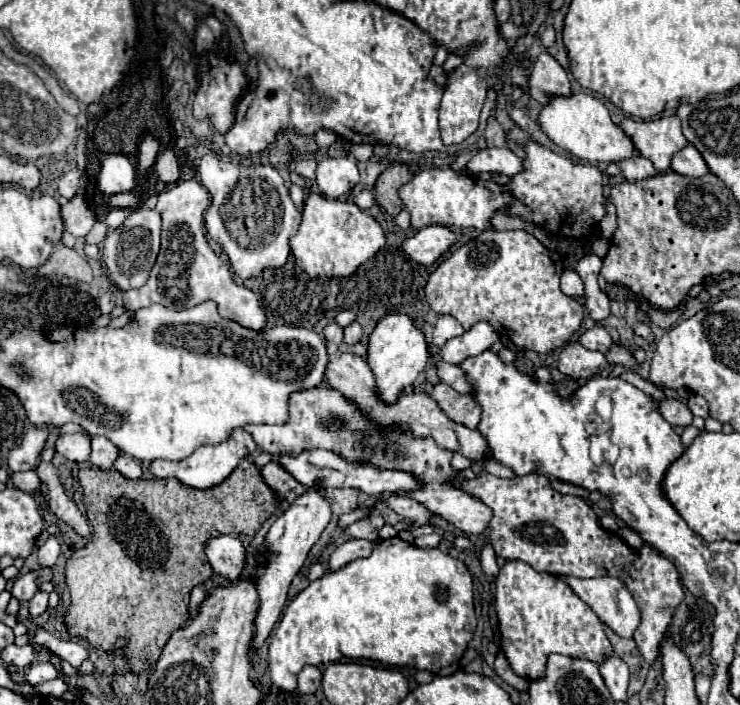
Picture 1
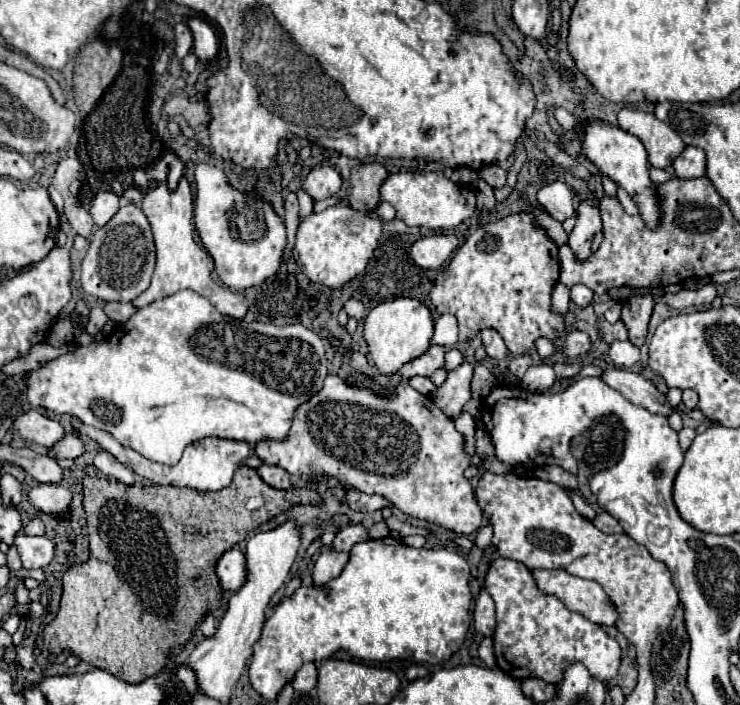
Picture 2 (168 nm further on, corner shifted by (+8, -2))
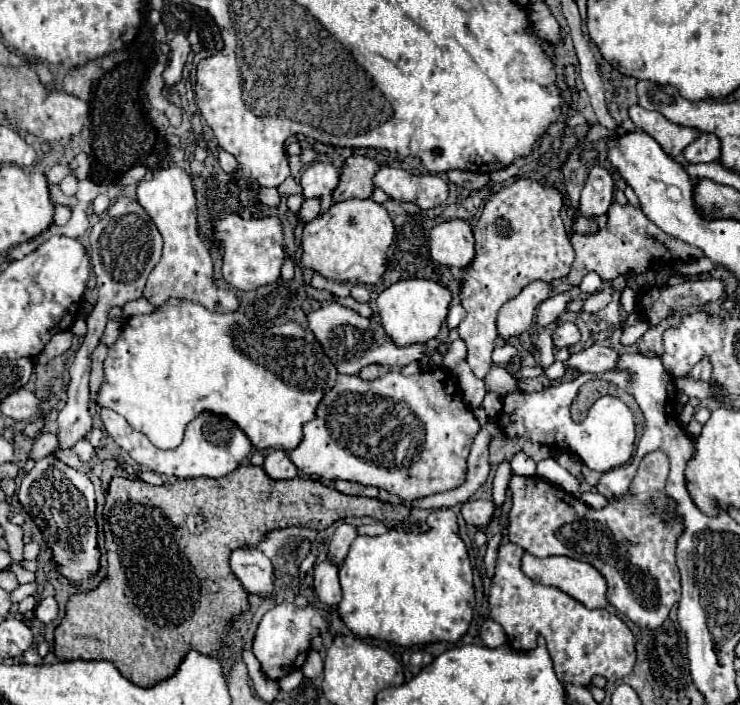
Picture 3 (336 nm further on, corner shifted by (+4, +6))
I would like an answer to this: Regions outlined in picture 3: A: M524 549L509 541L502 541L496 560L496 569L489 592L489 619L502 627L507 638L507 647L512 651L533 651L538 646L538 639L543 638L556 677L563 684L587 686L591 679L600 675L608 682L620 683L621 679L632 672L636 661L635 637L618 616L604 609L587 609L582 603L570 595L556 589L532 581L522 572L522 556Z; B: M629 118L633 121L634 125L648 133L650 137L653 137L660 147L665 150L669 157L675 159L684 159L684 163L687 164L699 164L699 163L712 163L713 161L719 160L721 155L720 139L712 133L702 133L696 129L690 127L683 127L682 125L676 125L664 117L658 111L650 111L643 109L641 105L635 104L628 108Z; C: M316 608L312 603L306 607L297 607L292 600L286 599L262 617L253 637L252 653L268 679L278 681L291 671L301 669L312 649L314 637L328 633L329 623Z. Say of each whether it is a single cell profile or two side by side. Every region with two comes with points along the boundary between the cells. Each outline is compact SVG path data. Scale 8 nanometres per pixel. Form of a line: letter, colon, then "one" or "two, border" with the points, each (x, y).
A: one
B: two, border (699, 136), (682, 151), (682, 156)
C: one

